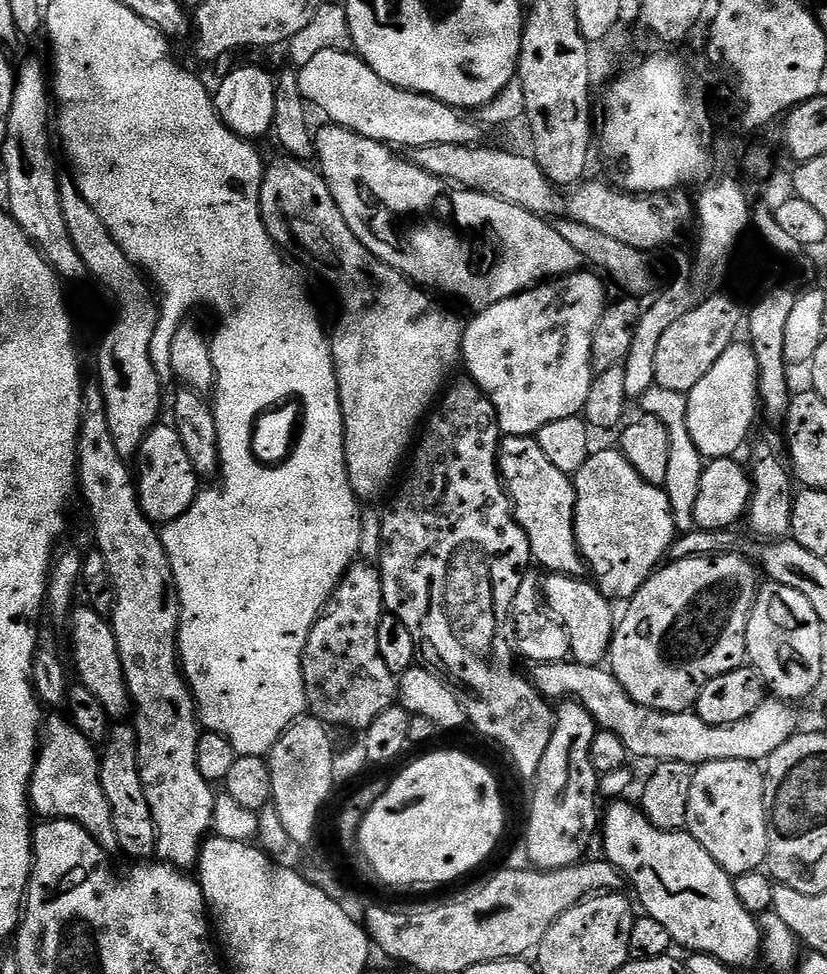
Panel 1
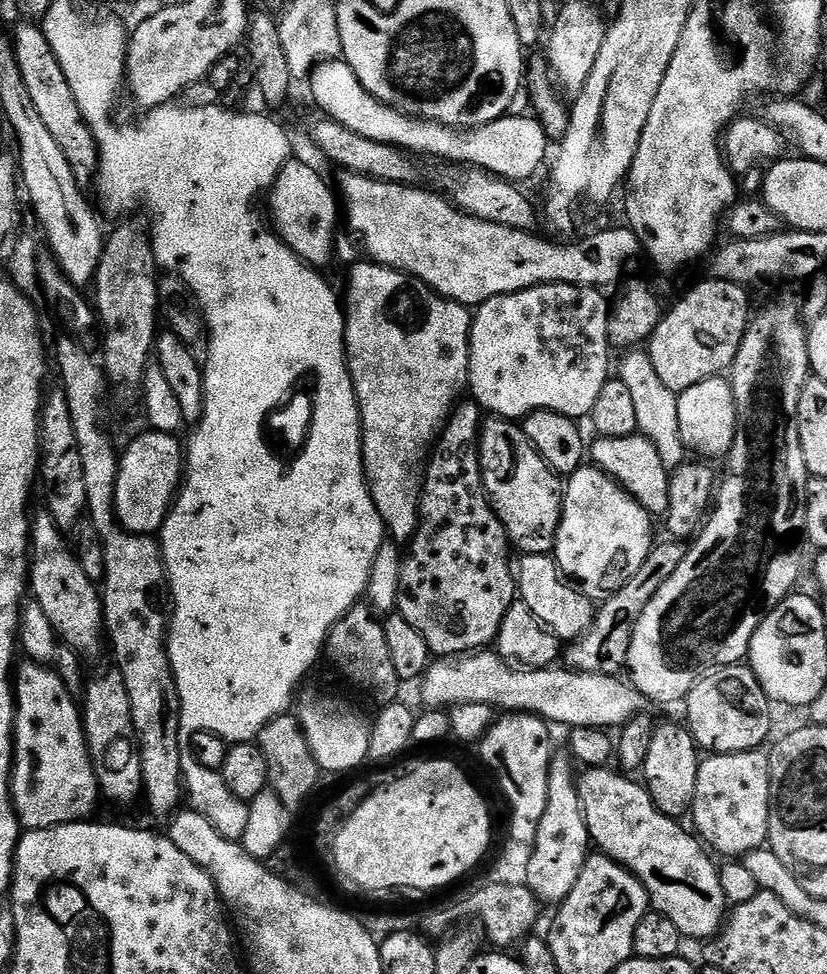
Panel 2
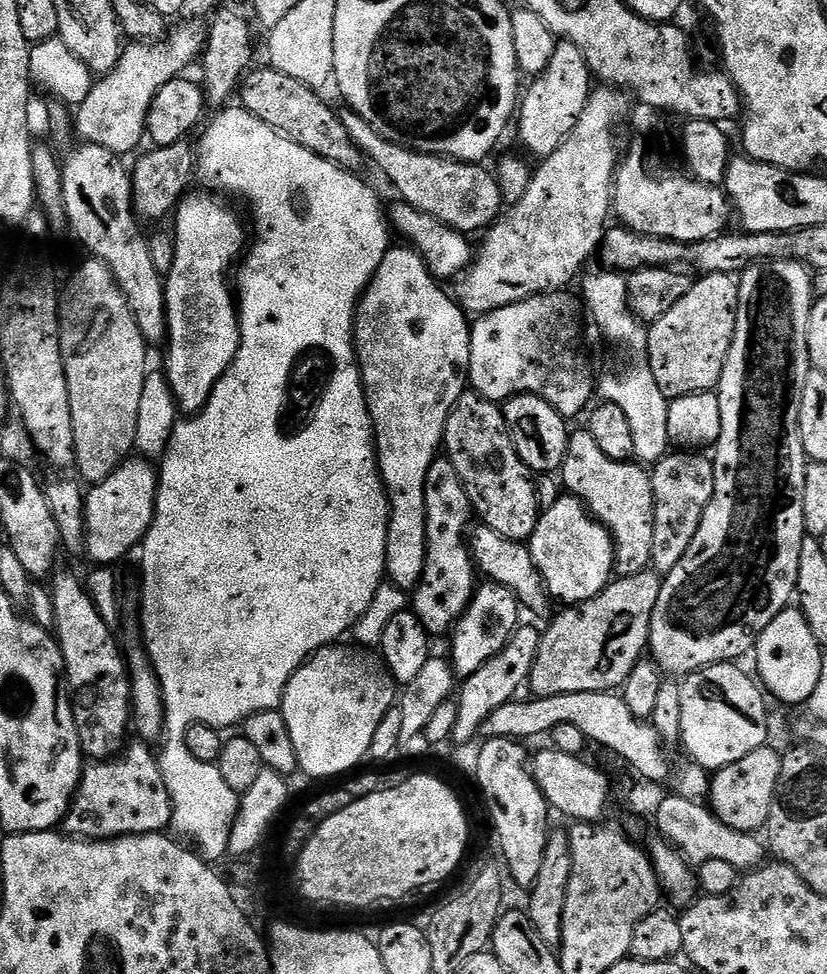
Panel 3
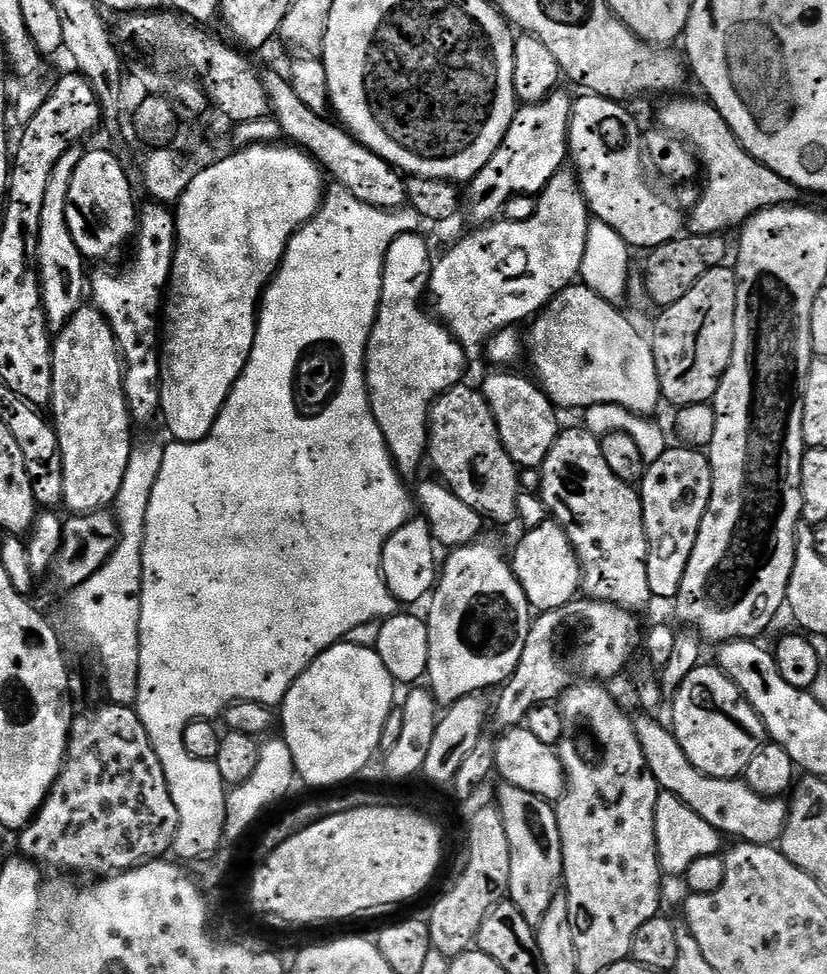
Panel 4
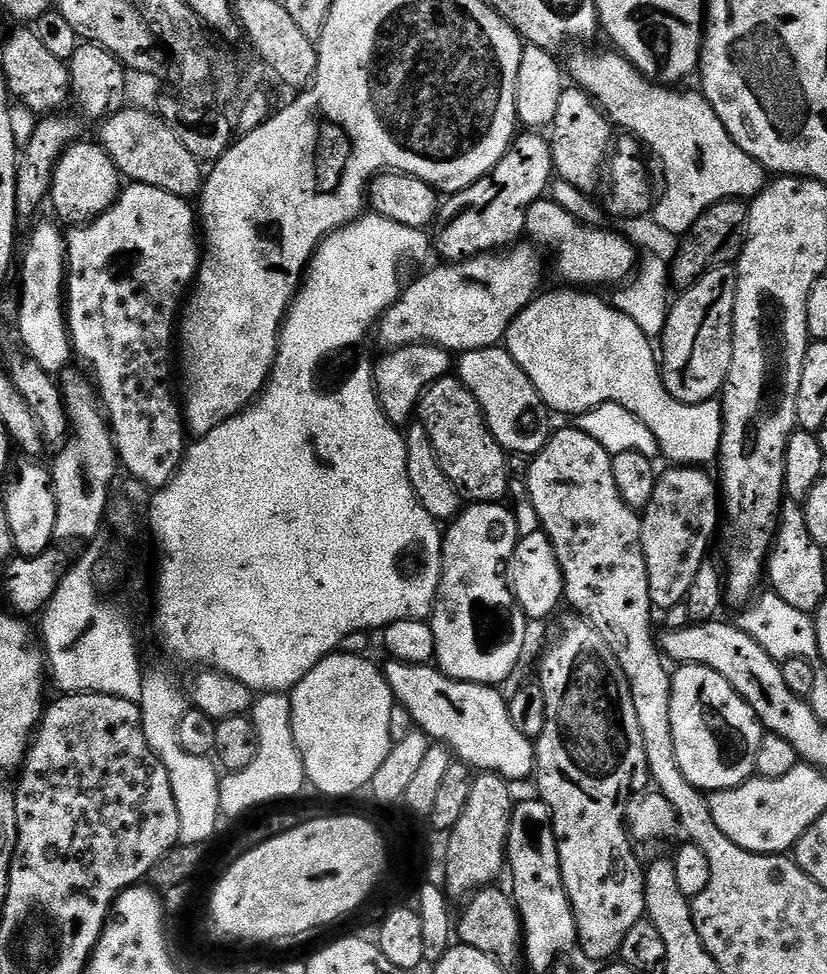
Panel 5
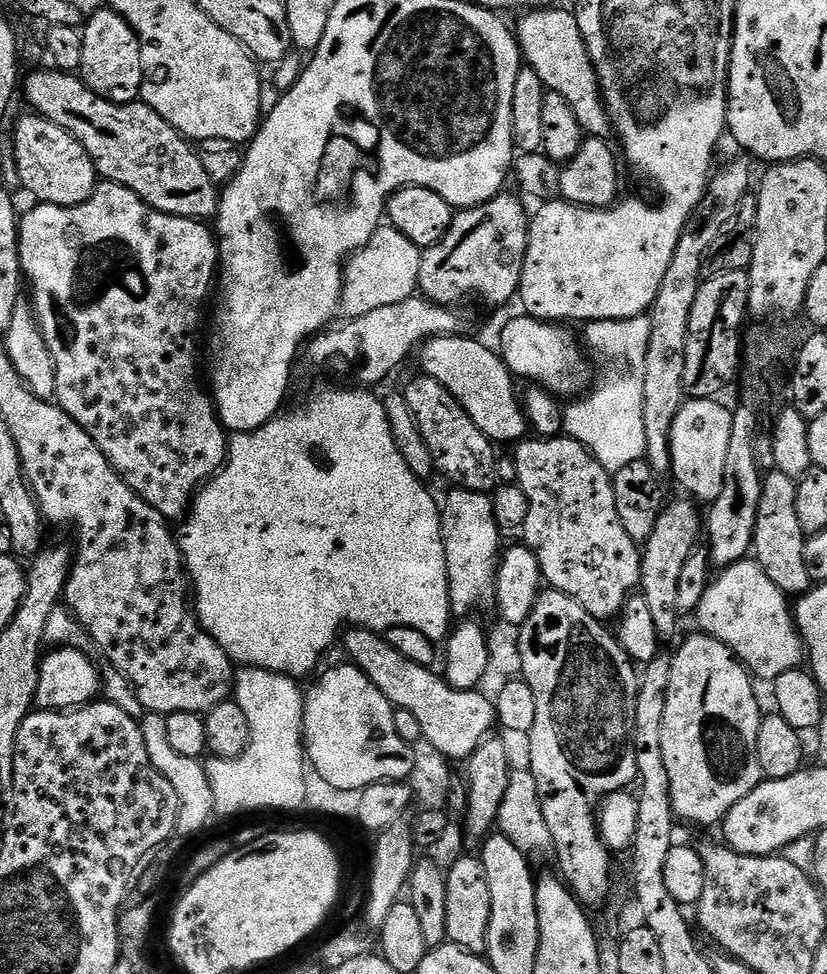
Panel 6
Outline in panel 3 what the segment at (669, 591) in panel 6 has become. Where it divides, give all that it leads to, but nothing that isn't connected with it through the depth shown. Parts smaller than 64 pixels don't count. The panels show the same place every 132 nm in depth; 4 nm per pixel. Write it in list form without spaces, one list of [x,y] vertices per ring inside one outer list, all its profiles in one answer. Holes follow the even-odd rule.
[[[670,452],[653,465],[650,475],[656,502],[651,567],[665,576],[682,560],[700,529],[702,514],[713,498],[713,464],[709,457],[704,457],[700,452]]]

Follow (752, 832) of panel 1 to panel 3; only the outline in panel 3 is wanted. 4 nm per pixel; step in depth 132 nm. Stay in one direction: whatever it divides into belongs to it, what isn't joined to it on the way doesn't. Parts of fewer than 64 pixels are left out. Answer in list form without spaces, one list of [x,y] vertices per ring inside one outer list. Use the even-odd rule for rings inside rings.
[[[772,746],[754,750],[738,762],[719,768],[710,776],[710,807],[712,813],[726,826],[743,832],[759,833],[770,818],[770,806],[776,797],[778,778],[782,774],[781,753],[775,752]]]

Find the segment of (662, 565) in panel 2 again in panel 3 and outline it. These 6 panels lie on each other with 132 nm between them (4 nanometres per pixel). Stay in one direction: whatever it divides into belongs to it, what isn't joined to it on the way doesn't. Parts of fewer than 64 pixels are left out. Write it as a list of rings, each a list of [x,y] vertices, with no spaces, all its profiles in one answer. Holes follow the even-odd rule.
[[[655,570],[620,576],[594,598],[565,607],[565,612],[557,611],[551,617],[552,625],[543,629],[538,658],[534,658],[530,677],[533,693],[541,697],[619,689],[648,648],[650,618],[661,583],[662,576]]]

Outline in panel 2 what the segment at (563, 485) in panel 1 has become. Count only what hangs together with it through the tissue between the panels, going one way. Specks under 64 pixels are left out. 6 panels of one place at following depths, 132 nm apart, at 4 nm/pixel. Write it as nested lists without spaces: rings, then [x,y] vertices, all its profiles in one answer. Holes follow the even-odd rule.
[[[499,418],[483,421],[478,439],[480,483],[502,522],[511,547],[529,556],[543,556],[554,548],[564,509],[562,480],[538,454],[519,423]]]

